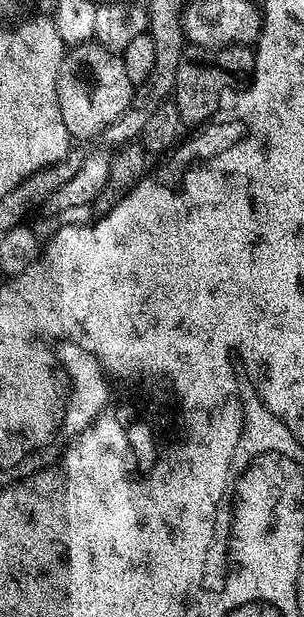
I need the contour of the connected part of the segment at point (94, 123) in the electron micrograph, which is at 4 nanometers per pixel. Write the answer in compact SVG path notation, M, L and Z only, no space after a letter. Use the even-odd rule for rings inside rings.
M85 41L82 45L69 46L63 52L60 71L56 75L56 99L60 107L60 119L64 119L64 127L68 127L71 138L75 142L90 141L101 138L102 132L124 115L128 103L132 99L135 85L128 79L128 71L124 71L121 56L105 49L97 41Z

